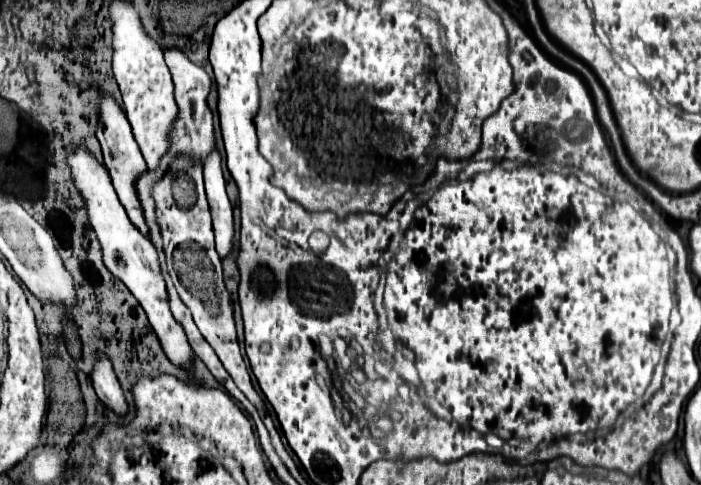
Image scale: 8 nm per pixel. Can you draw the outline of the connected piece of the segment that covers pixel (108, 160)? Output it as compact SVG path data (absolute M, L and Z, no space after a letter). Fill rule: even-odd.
M104 96L100 100L100 110L102 110L102 130L96 132L100 144L102 144L102 152L104 152L104 164L110 172L110 178L112 178L112 184L114 184L114 190L128 214L128 218L132 220L132 224L150 240L150 230L146 226L146 218L144 218L144 210L142 210L142 204L138 200L138 192L136 192L136 180L148 172L148 166L140 154L140 148L132 136L132 128L126 120L126 114L120 110L120 106L110 98L110 96Z

